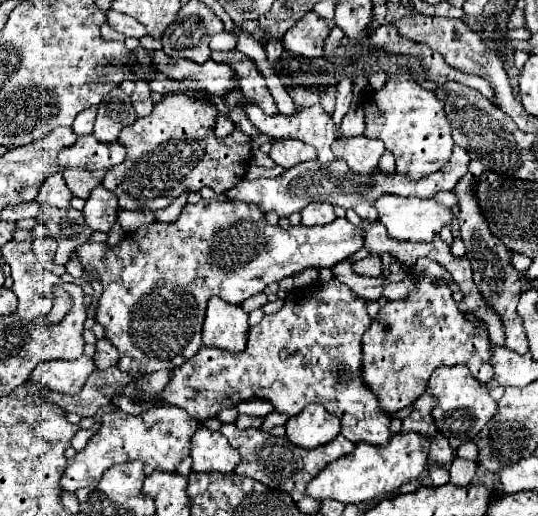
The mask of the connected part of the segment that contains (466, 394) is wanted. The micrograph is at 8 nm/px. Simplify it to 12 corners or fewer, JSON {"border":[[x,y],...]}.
{"border":[[465,365],[433,371],[435,425],[451,447],[473,441],[497,401]]}

